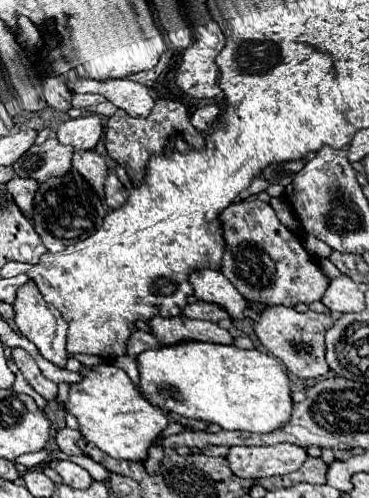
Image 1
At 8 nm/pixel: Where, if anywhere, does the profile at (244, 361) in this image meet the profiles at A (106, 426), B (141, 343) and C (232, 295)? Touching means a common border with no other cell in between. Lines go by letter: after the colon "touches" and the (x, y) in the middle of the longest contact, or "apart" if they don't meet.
A: touches (151, 402)
B: touches (148, 349)
C: apart

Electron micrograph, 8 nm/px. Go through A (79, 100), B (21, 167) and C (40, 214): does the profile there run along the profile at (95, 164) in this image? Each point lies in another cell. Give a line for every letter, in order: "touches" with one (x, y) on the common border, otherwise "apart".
A: apart
B: touches (71, 160)
C: touches (89, 184)

